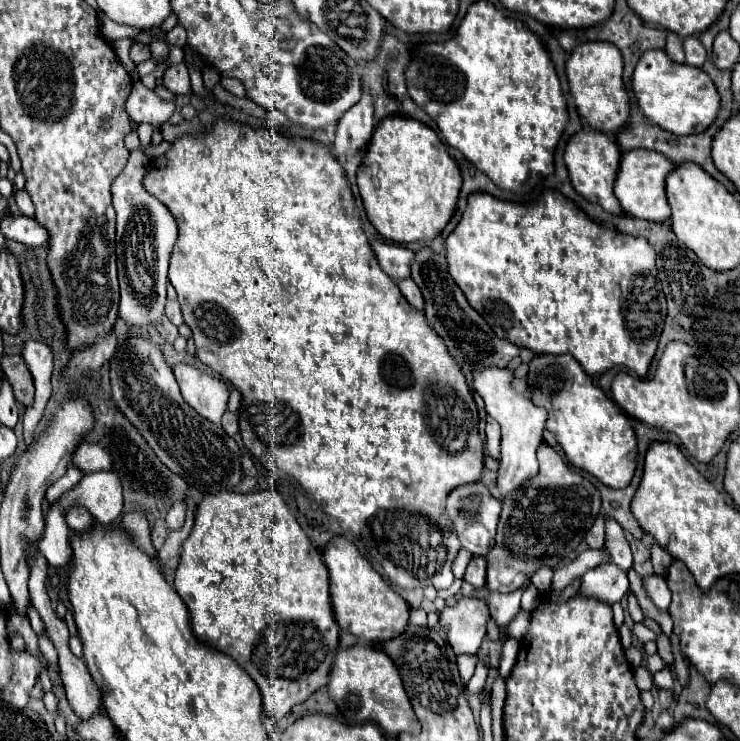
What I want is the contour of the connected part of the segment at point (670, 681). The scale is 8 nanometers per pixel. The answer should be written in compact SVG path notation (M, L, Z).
M668 667L662 669L662 671L658 671L658 673L654 673L654 685L658 689L666 689L666 691L674 689L674 677L672 677L672 673L670 673Z

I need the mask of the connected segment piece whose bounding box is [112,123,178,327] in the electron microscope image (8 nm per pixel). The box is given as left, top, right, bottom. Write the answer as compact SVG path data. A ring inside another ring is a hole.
M142 123L137 133L140 147L130 153L128 163L120 175L112 181L112 205L116 211L116 259L118 259L118 281L120 281L120 315L134 327L160 325L166 303L168 283L168 261L172 247L178 239L178 227L168 207L144 189L144 175L148 157L144 149L151 143L153 127Z

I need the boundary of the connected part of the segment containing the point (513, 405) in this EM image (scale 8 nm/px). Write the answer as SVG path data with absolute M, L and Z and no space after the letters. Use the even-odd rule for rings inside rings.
M486 367L484 371L472 371L472 383L476 393L486 403L486 413L494 417L500 423L502 429L502 459L500 459L500 471L498 471L498 487L502 495L512 493L524 479L532 479L538 471L536 461L536 449L542 443L542 431L546 423L546 411L536 407L532 399L516 393L512 389L512 371L500 369L500 367Z

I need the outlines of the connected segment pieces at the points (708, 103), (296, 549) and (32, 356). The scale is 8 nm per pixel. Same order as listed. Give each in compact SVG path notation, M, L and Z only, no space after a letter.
M660 49L642 53L634 69L632 89L646 119L676 135L704 133L716 121L720 111L720 95L712 79L698 67L672 61L666 51Z
M252 491L252 493L222 493L205 494L202 503L196 509L196 519L194 519L194 529L190 537L182 543L182 555L180 563L176 567L176 579L174 587L182 601L186 603L192 619L192 631L198 639L214 645L222 653L230 655L260 687L260 693L264 697L264 711L274 719L280 721L284 715L290 713L290 709L298 703L304 703L316 689L324 687L328 683L328 675L334 663L334 655L338 651L338 635L340 627L334 619L332 605L330 605L330 593L328 593L328 569L322 561L322 553L318 547L312 545L312 541L306 537L302 527L298 525L296 517L288 511L286 503L282 501L278 491Z
M28 341L24 343L24 361L28 363L34 383L36 383L36 399L48 399L50 397L50 375L54 367L54 355L52 349L42 341Z

